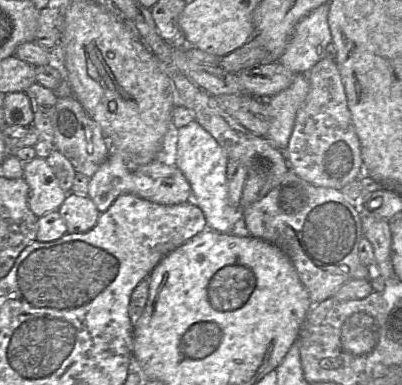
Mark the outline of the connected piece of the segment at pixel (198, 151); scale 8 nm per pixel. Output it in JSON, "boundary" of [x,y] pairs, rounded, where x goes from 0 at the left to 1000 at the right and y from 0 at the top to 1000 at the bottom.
{"boundary":[[[480,314],[480,317],[473,317],[470,322],[460,325],[460,327],[453,327],[448,332],[443,332],[443,345],[445,345],[445,361],[443,361],[443,384],[440,384],[440,408],[438,408],[438,431],[450,442],[450,447],[458,452],[458,457],[463,460],[463,465],[468,468],[473,483],[475,483],[475,491],[478,491],[478,522],[502,545],[507,561],[510,561],[510,569],[512,569],[512,592],[522,595],[522,597],[530,597],[530,600],[537,600],[537,603],[547,603],[547,605],[575,605],[577,600],[577,592],[582,587],[582,582],[590,577],[592,569],[602,566],[604,564],[604,538],[600,535],[600,522],[597,522],[597,535],[580,535],[575,532],[572,522],[570,522],[570,501],[567,501],[567,468],[565,468],[565,426],[567,426],[567,418],[570,418],[570,408],[562,397],[562,392],[555,387],[555,382],[535,364],[535,358],[520,345],[515,343],[493,317],[488,314]]]}

